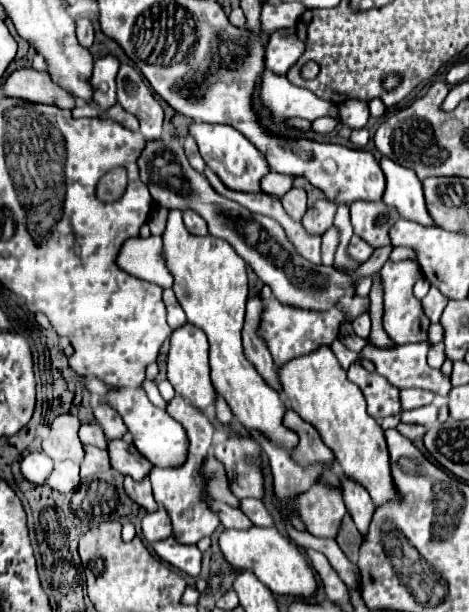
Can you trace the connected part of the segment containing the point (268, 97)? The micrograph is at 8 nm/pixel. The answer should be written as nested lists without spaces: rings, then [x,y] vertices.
[[[264,64],[264,70],[262,70],[262,82],[260,82],[260,100],[262,100],[262,106],[266,110],[270,110],[270,118],[274,124],[280,124],[282,120],[286,118],[292,118],[292,116],[298,116],[298,118],[306,118],[306,120],[316,120],[316,118],[322,118],[322,116],[330,116],[330,118],[340,118],[338,114],[338,106],[332,104],[332,102],[326,102],[326,100],[320,100],[318,96],[314,96],[310,90],[306,88],[298,88],[294,84],[290,84],[286,80],[286,76],[278,76],[274,74],[266,64]]]

